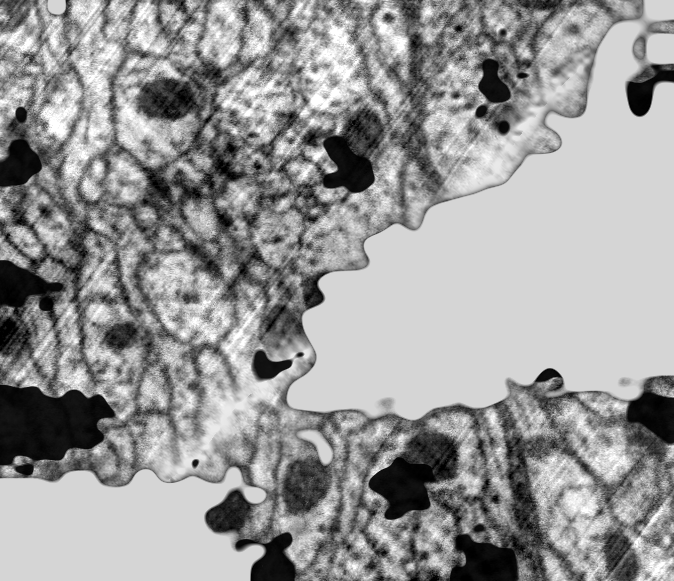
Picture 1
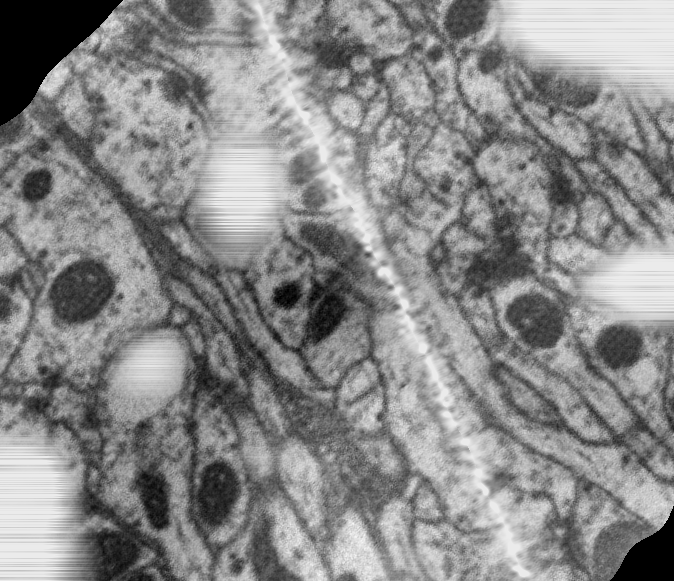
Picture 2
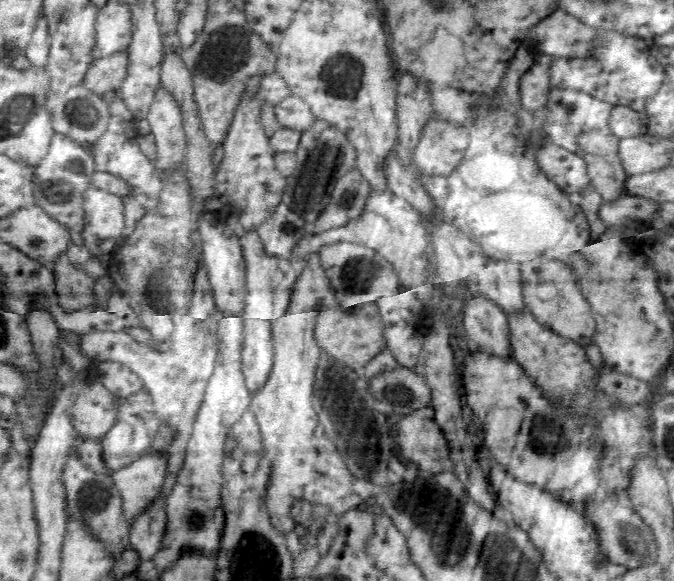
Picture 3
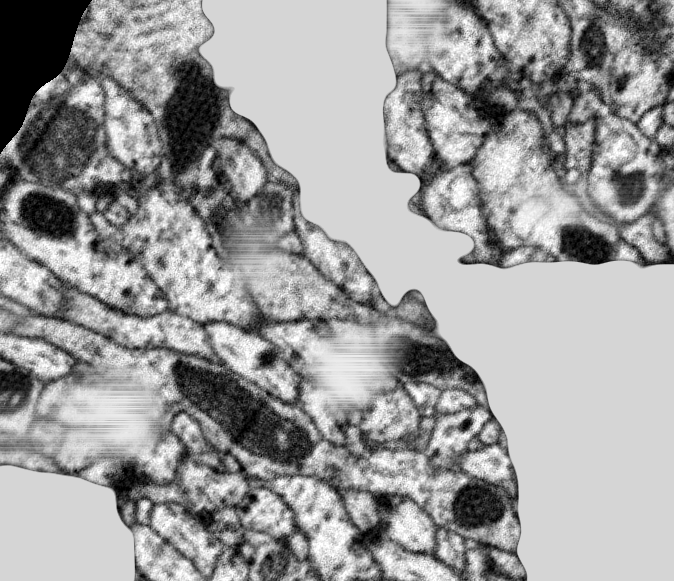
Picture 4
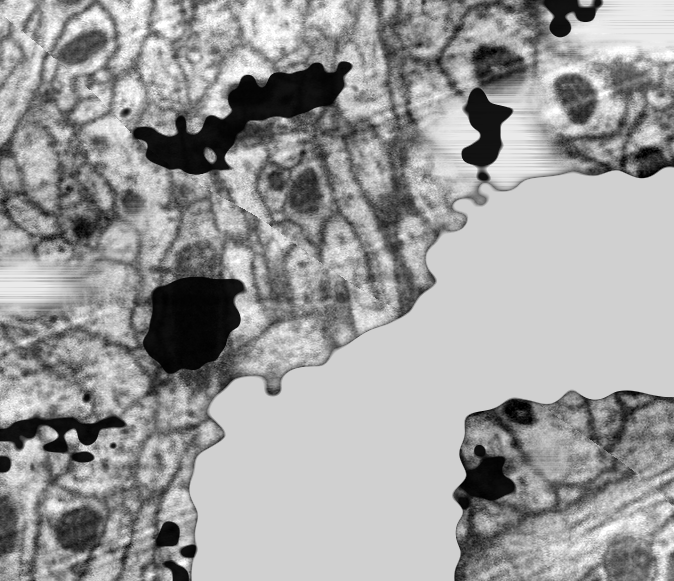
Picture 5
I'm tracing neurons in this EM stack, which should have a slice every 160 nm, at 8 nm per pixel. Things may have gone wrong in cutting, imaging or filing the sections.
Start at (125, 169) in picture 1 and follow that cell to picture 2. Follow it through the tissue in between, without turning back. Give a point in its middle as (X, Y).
(412, 93)

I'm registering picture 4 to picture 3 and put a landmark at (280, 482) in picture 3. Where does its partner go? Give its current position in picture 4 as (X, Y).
(134, 245)

